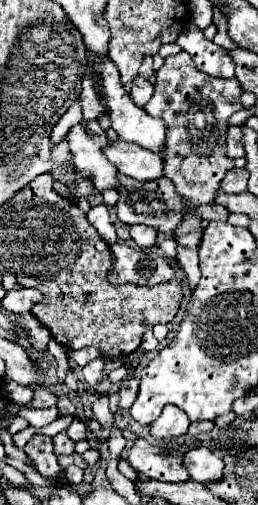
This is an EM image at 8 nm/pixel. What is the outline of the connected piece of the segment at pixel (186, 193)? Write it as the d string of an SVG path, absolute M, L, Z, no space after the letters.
M182 51L174 57L166 57L164 65L156 73L154 95L144 105L144 111L150 117L160 117L166 123L166 161L164 161L164 175L174 183L176 193L180 193L182 201L188 203L182 213L182 223L174 231L174 239L178 245L176 259L182 271L188 277L188 285L194 289L200 279L198 267L198 247L202 239L200 229L200 215L194 215L198 205L212 203L216 191L220 187L222 177L226 171L234 167L234 161L226 157L226 121L232 113L242 109L240 103L240 83L236 77L232 79L218 79L210 77L196 69L192 57Z

